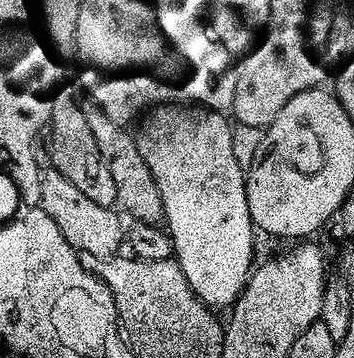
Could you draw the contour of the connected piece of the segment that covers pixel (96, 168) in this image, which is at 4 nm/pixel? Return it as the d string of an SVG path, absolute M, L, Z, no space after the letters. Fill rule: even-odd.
M55 93L54 107L50 117L48 135L49 165L64 175L88 200L96 200L96 204L113 207L118 200L116 180L112 180L112 172L108 172L108 164L104 164L104 156L100 156L100 148L96 148L96 136L92 136L92 128L88 125L88 116L82 111L83 103L77 102L70 94Z

